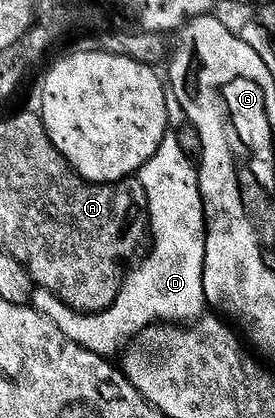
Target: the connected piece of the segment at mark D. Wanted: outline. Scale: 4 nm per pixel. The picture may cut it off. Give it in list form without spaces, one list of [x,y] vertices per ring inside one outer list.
[[[174,133],[166,134],[156,153],[152,153],[152,157],[148,157],[148,161],[138,168],[136,177],[140,185],[144,185],[146,194],[150,252],[146,256],[143,254],[127,270],[112,305],[97,313],[83,313],[66,306],[51,291],[42,291],[40,295],[43,308],[55,307],[62,311],[61,319],[52,309],[47,310],[48,321],[52,321],[52,325],[56,325],[56,329],[63,331],[69,339],[81,347],[87,347],[89,351],[97,351],[99,355],[109,356],[110,347],[116,346],[125,335],[133,336],[143,327],[157,324],[157,319],[194,321],[204,311],[202,270],[206,218],[194,188],[191,159],[184,157],[183,140],[178,140]]]

